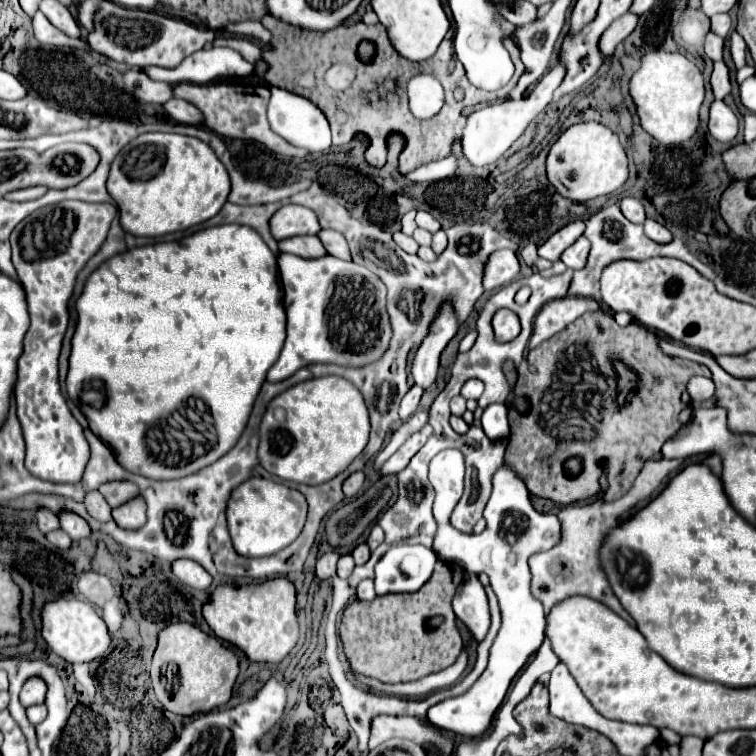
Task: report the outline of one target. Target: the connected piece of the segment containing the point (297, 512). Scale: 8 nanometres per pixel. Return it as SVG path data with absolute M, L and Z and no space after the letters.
M251 477L233 489L225 515L235 551L243 557L267 557L279 553L299 537L307 519L307 501L297 489L271 479Z

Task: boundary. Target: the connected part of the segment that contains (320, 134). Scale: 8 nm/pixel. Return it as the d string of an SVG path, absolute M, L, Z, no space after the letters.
M271 87L271 101L267 109L267 119L271 129L281 135L285 141L289 141L295 147L303 147L311 153L315 151L327 151L331 147L331 131L325 115L317 105L313 105L309 99L289 93L279 87Z

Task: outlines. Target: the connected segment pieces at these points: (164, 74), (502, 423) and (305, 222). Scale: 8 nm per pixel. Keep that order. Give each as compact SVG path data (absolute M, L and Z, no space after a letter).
M212 47L193 53L175 69L141 67L141 71L153 81L165 81L171 85L191 81L201 85L211 83L217 77L247 77L255 71L255 67L233 49Z
M489 405L481 417L483 431L489 439L505 439L509 437L509 423L507 423L507 407L505 405Z
M285 205L271 217L271 233L277 241L297 235L317 235L321 231L317 215L301 205Z

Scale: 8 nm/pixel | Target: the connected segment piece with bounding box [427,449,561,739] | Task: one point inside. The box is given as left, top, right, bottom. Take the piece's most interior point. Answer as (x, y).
(501, 551)

